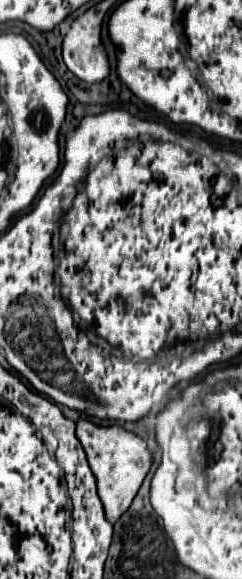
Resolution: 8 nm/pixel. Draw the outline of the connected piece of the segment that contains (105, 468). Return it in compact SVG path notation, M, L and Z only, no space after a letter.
M80 420L78 428L76 428L76 436L78 436L82 448L86 450L90 468L96 476L98 496L104 504L106 518L114 524L124 514L124 508L128 508L132 504L138 488L142 486L142 482L154 462L154 456L140 436L136 436L134 432L128 432L120 426L96 426L90 420Z

